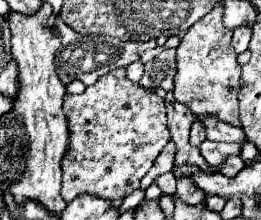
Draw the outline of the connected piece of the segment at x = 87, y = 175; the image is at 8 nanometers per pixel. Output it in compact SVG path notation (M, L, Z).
M117 68L99 78L79 96L65 94L63 112L71 132L71 146L63 160L61 196L65 202L71 202L81 192L93 192L107 200L125 198L139 188L141 178L171 140L165 124L165 102L153 92L133 84L125 68Z

